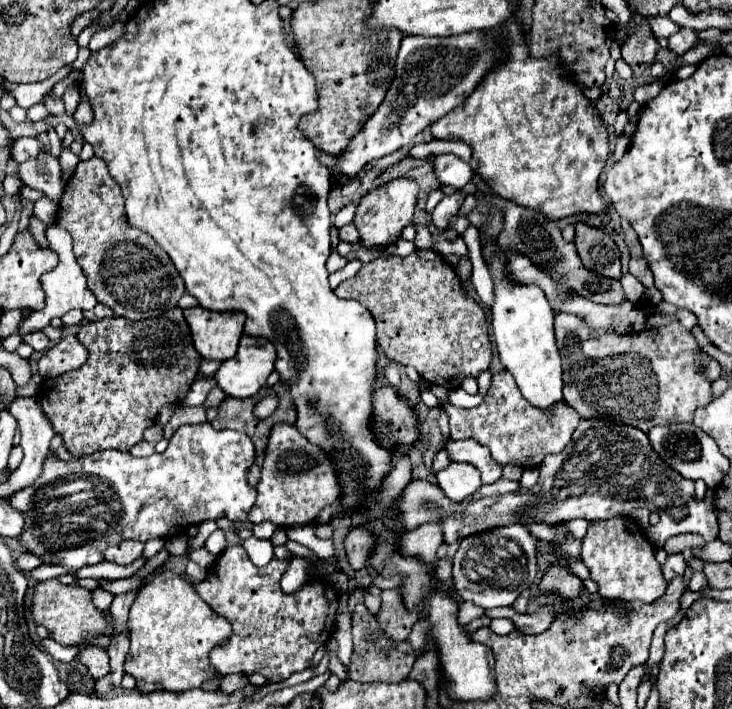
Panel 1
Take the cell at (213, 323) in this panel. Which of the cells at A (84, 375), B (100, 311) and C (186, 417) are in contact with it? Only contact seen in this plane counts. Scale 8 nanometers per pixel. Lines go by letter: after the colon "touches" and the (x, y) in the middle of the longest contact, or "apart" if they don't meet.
A: touches (191, 335)
B: apart
C: apart

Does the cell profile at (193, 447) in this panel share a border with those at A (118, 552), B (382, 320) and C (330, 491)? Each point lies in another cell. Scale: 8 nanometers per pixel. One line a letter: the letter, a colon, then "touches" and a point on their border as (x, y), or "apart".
A: touches (119, 542)
B: apart
C: touches (253, 504)

